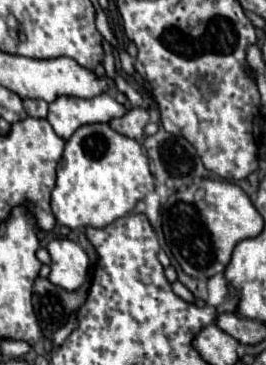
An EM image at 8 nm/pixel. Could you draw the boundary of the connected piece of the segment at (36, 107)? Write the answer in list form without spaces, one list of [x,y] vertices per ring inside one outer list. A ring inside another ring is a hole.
[[[24,99],[24,109],[30,117],[46,117],[48,103],[42,99]]]

